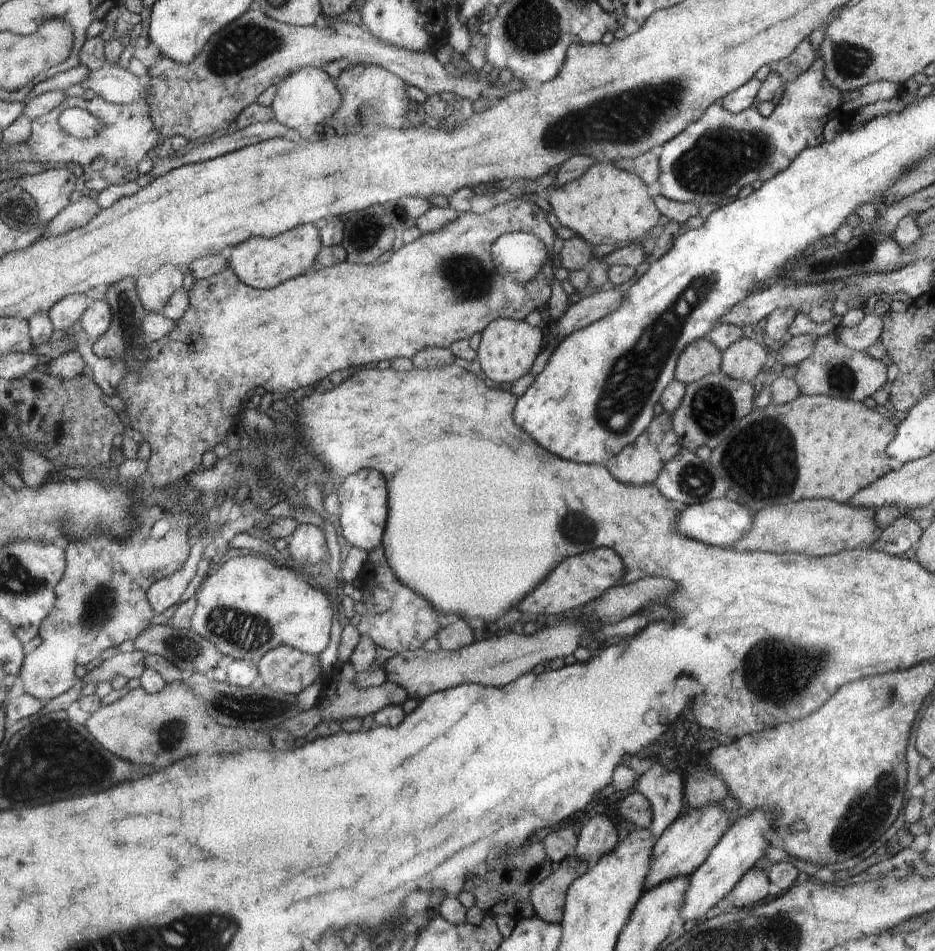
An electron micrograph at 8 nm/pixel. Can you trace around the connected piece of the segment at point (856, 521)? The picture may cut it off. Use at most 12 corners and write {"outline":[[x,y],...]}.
{"outline":[[830,499],[767,506],[729,547],[837,555],[871,548],[875,510]]}

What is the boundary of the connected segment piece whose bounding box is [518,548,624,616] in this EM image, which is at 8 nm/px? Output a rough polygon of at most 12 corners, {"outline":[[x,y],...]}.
{"outline":[[614,550],[560,562],[522,599],[523,613],[564,614],[623,580]]}

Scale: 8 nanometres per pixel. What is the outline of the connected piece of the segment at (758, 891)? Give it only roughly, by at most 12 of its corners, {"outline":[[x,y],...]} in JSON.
{"outline":[[752,869],[727,894],[734,906],[749,906],[768,896],[769,876]]}

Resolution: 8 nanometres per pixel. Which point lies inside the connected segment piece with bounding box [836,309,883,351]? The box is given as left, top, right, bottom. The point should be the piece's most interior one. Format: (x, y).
(867, 333)

